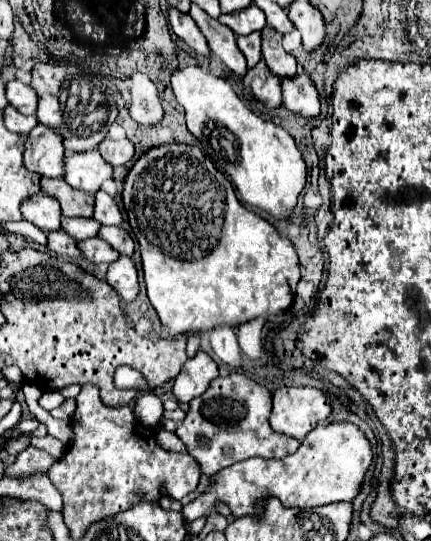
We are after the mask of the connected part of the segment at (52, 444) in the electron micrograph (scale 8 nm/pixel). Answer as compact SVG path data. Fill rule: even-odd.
M33 436L31 444L33 444L35 448L39 448L39 450L49 452L51 456L55 456L57 459L60 459L63 456L63 452L65 452L65 446L63 446L57 438L53 438L53 436L45 436L45 438Z

